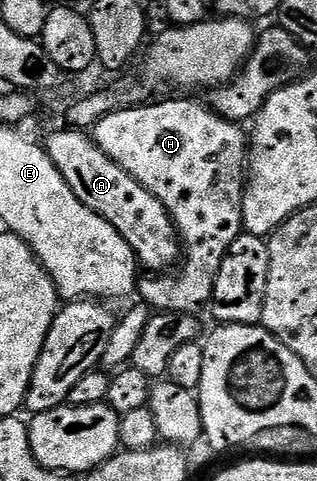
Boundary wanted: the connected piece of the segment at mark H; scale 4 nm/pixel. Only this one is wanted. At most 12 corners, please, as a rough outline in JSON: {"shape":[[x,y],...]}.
{"shape":[[195,97],[110,112],[92,139],[158,196],[182,265],[153,311],[195,314],[244,230],[245,127]]}

